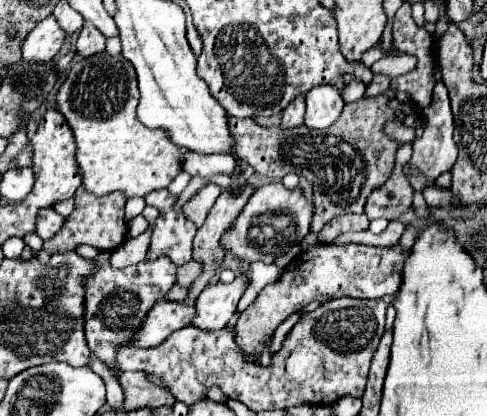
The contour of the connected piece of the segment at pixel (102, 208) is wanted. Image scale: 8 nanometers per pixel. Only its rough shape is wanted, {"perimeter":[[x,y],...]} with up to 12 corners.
{"perimeter":[[80,185],[64,227],[44,251],[90,243],[116,251],[128,239],[126,199],[100,199]]}

